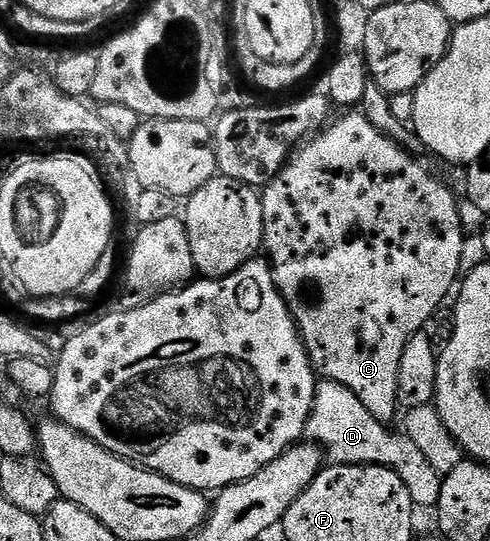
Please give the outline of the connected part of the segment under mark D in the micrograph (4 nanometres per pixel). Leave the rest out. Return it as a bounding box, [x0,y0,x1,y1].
[306,380,443,507]

